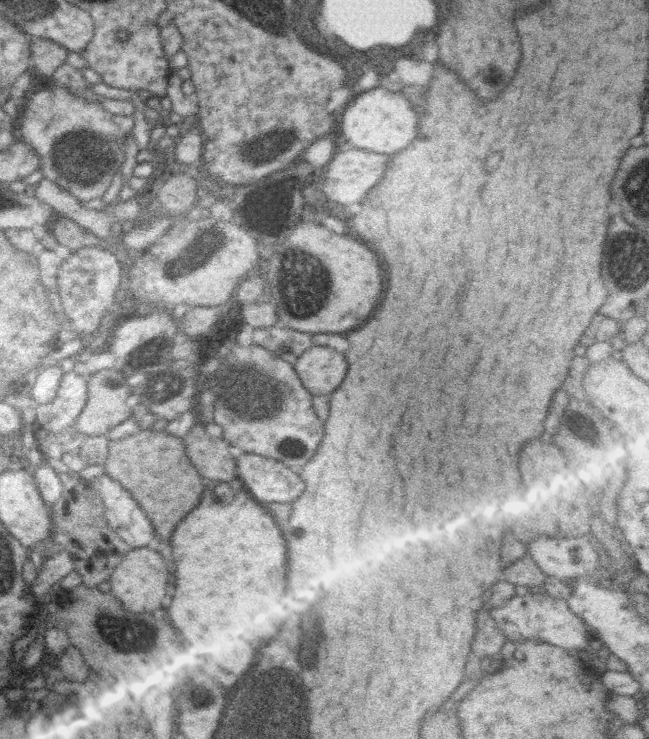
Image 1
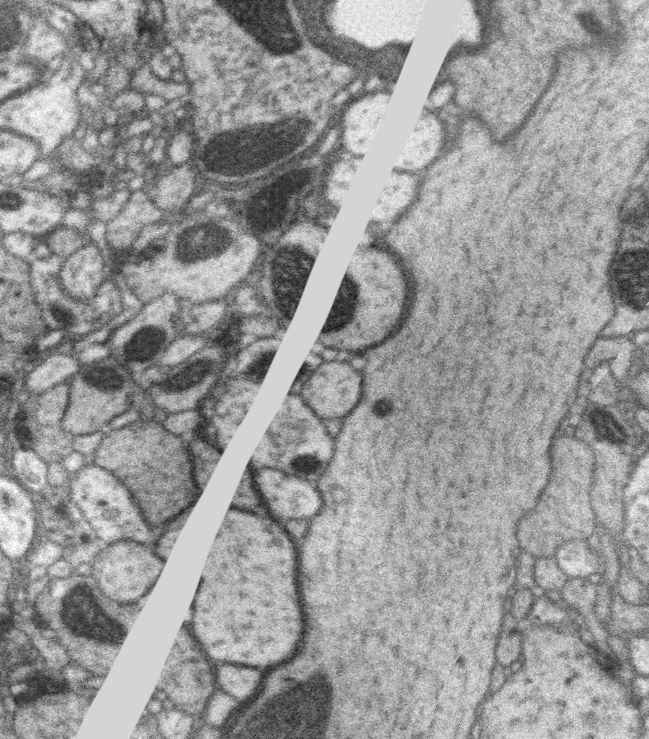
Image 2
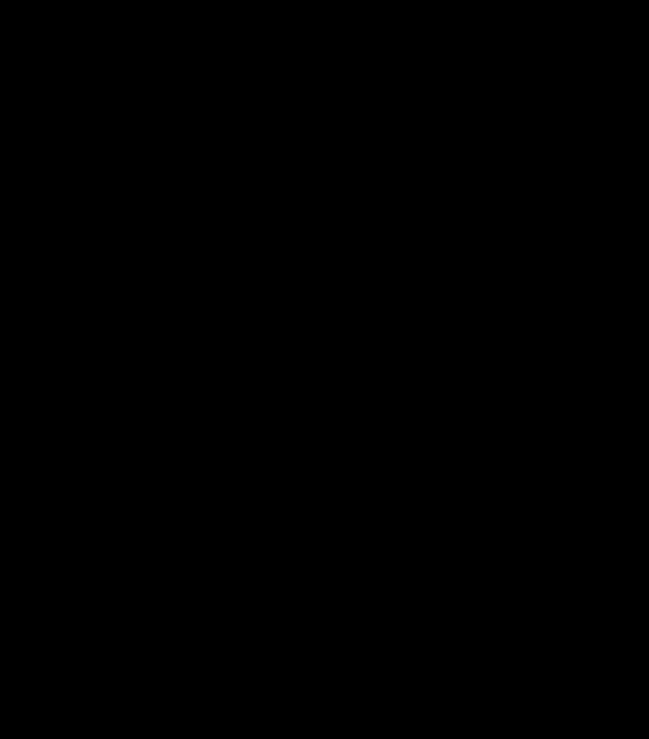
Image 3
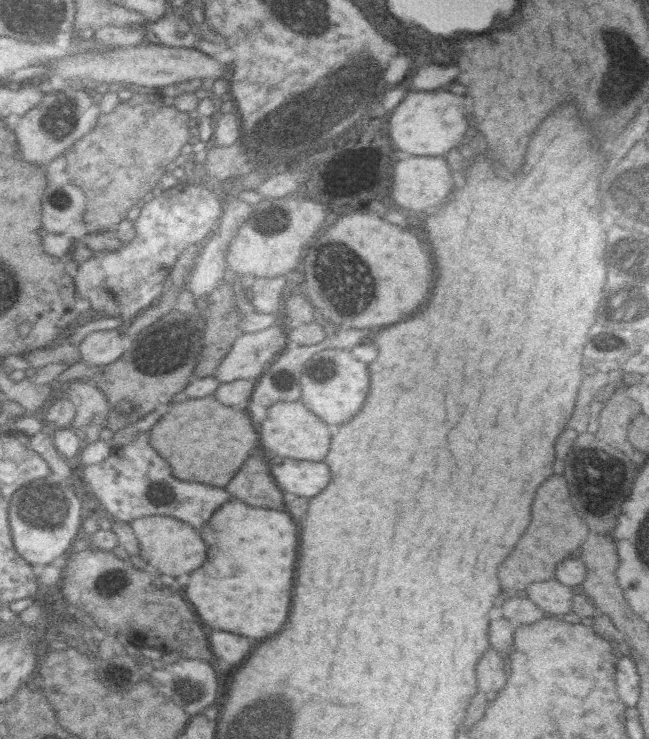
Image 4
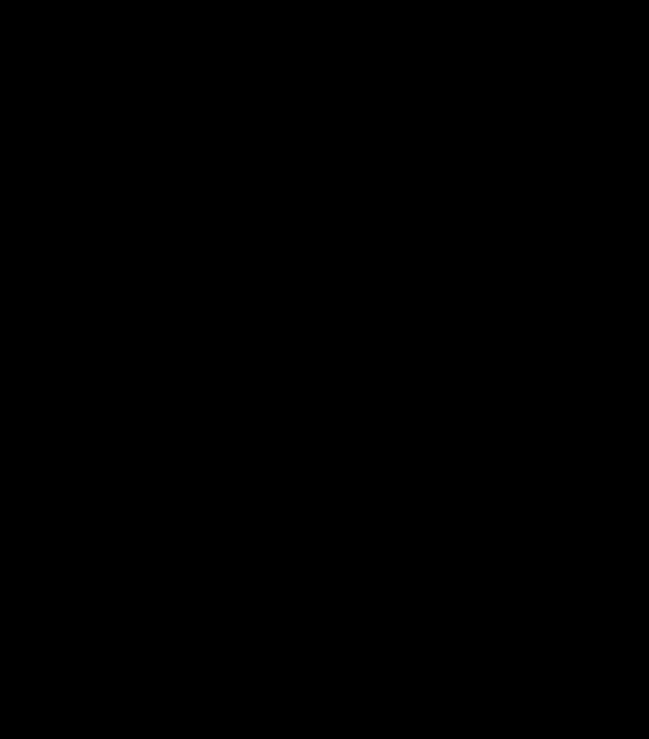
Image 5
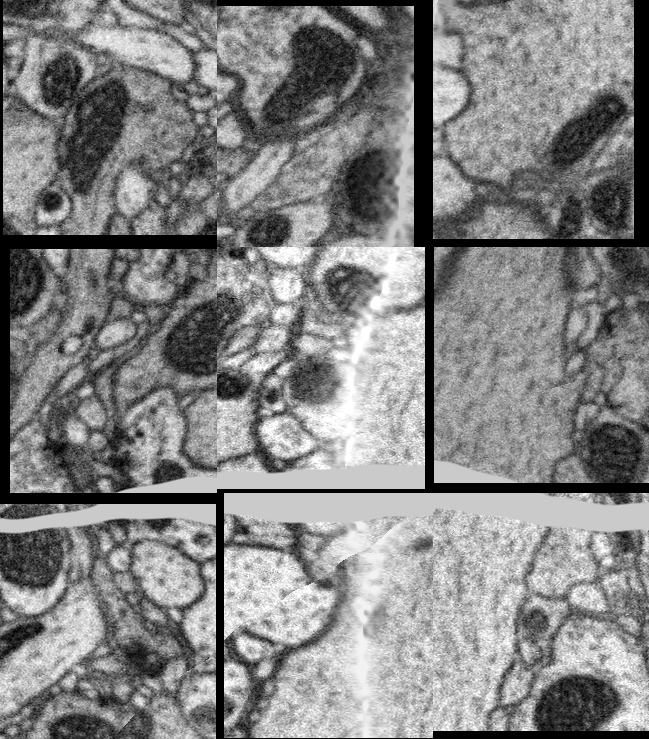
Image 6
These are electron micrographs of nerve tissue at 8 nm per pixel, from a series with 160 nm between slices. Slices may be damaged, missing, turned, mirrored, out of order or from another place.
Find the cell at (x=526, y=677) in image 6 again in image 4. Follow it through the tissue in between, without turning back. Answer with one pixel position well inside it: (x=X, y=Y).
(x=491, y=669)

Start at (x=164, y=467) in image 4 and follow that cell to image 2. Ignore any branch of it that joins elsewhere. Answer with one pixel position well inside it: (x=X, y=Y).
(x=107, y=504)

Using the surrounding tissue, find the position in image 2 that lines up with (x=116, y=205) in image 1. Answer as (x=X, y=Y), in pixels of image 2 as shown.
(x=99, y=207)

